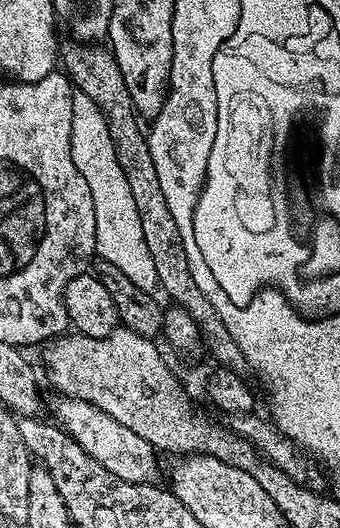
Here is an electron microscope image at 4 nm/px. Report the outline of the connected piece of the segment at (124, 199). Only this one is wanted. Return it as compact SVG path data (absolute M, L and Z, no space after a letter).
M76 92L73 96L73 132L71 133L71 155L77 172L85 176L89 192L93 194L93 216L95 217L95 249L98 257L109 260L137 288L154 291L158 287L156 269L142 235L141 220L137 206L129 189L129 182L117 160L108 124L89 96Z

